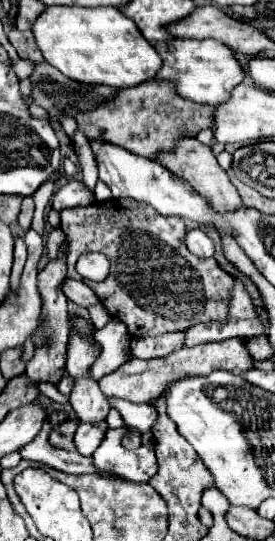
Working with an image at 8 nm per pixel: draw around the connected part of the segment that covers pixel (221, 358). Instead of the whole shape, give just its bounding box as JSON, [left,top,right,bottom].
[98,338,252,404]

